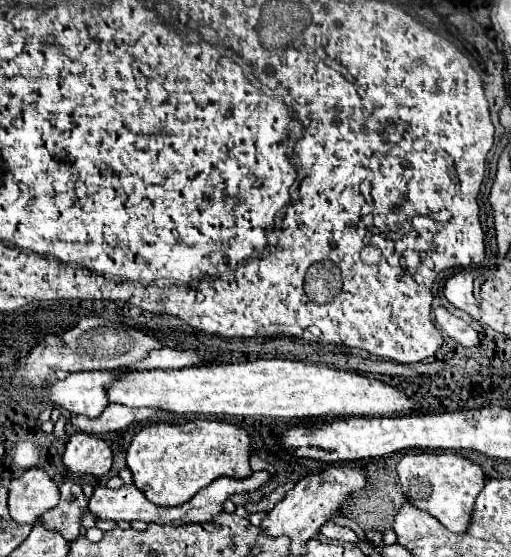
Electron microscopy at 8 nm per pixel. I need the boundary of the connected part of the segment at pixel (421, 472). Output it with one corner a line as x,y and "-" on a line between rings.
453,452
405,454
397,464
397,474
399,474
401,488
407,500
413,506
435,516
441,524
445,524
455,534
465,532
467,526
471,524
475,498
483,490
485,480
487,480
479,464

